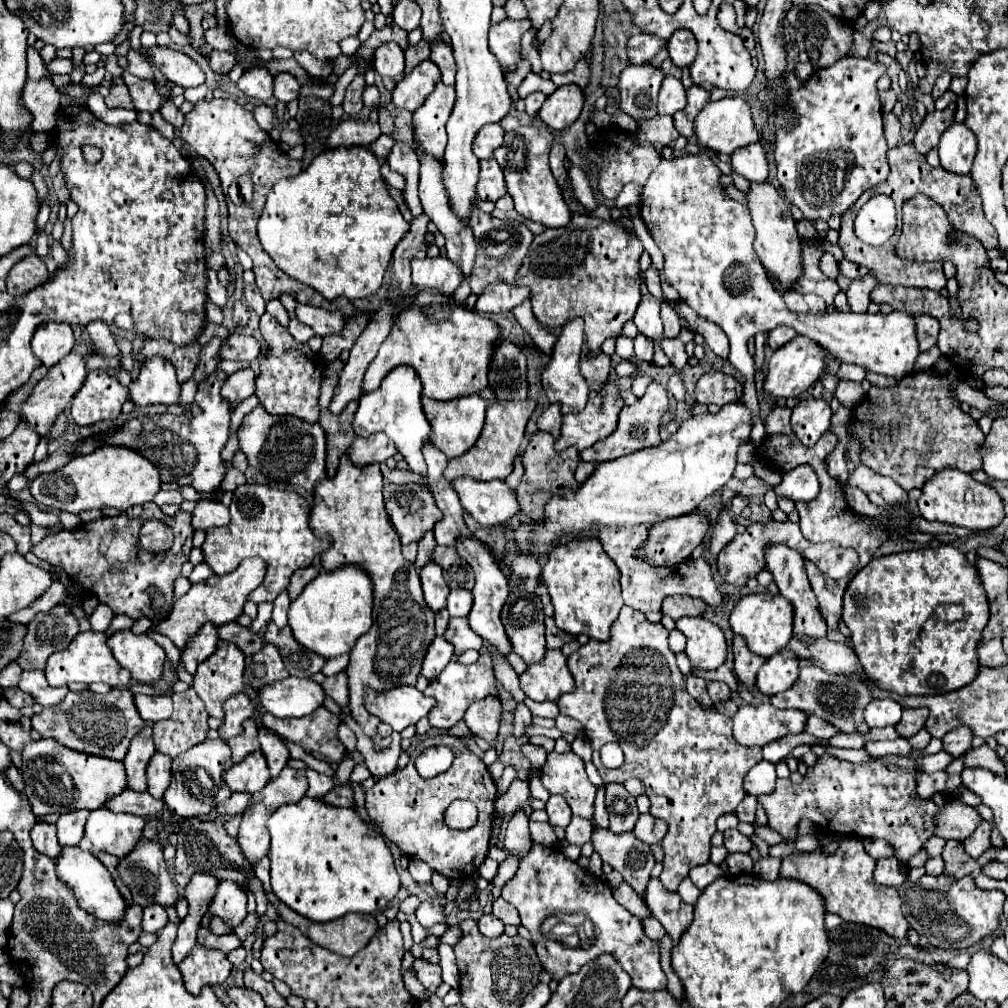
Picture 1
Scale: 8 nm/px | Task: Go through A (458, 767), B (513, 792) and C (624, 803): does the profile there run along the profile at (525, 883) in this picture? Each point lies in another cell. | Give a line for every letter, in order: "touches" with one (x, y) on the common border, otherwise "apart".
A: apart
B: apart
C: apart

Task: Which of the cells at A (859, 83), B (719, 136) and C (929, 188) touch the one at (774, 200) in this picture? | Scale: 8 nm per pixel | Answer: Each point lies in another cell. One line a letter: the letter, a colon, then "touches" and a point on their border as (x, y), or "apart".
A: touches (783, 195)
B: apart
C: apart

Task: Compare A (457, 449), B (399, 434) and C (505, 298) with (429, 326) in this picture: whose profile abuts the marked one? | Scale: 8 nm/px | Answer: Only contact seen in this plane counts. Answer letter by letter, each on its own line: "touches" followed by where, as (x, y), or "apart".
A: touches (449, 400)
B: touches (395, 368)
C: touches (479, 313)

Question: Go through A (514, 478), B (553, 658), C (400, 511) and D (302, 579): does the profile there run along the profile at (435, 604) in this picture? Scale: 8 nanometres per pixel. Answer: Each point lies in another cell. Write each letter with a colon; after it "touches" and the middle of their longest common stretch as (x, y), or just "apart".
A: apart
B: apart
C: apart
D: apart

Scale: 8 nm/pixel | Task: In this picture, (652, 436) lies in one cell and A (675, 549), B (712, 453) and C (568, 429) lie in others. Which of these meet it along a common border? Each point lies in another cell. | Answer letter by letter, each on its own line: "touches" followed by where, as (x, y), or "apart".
A: apart
B: touches (630, 453)
C: touches (609, 434)

